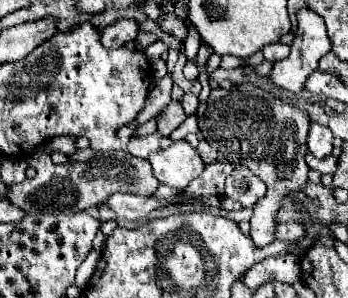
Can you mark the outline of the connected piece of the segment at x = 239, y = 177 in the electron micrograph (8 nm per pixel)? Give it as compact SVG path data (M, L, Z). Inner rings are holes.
M240 164L226 178L226 196L248 208L266 196L266 184Z

